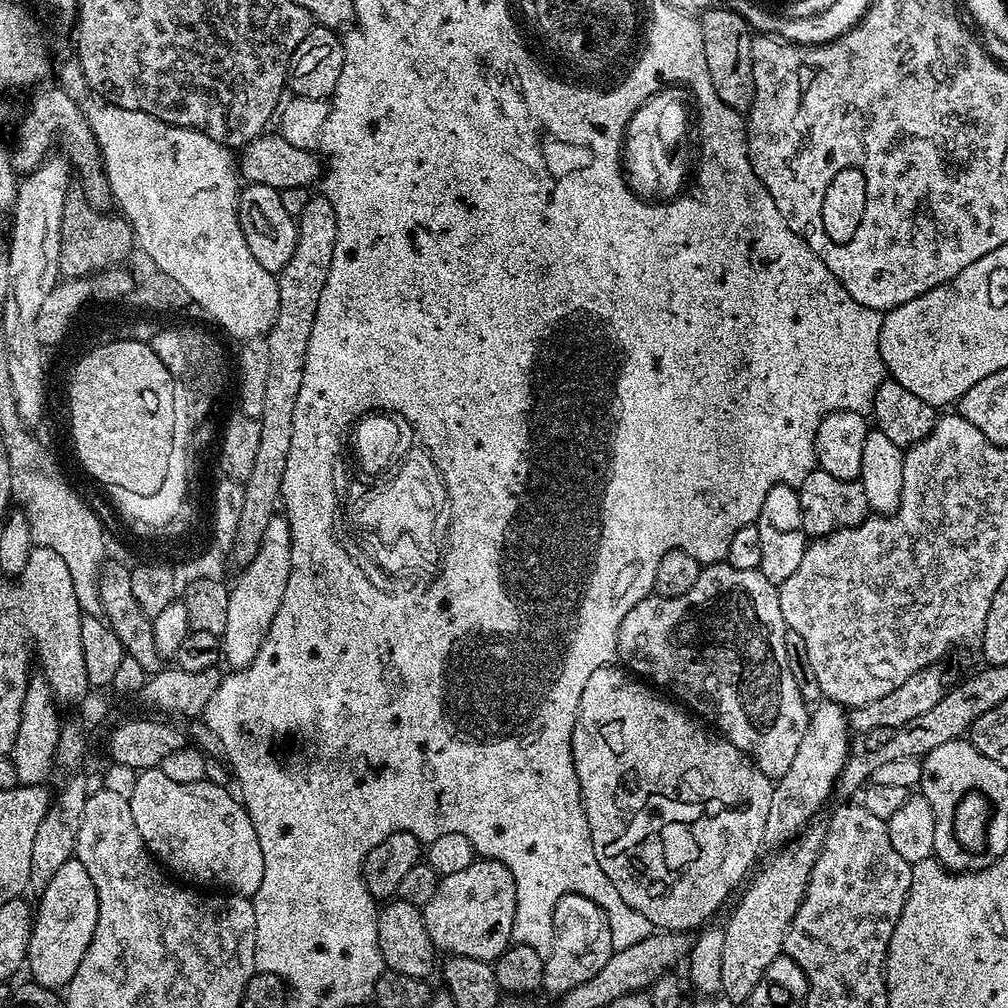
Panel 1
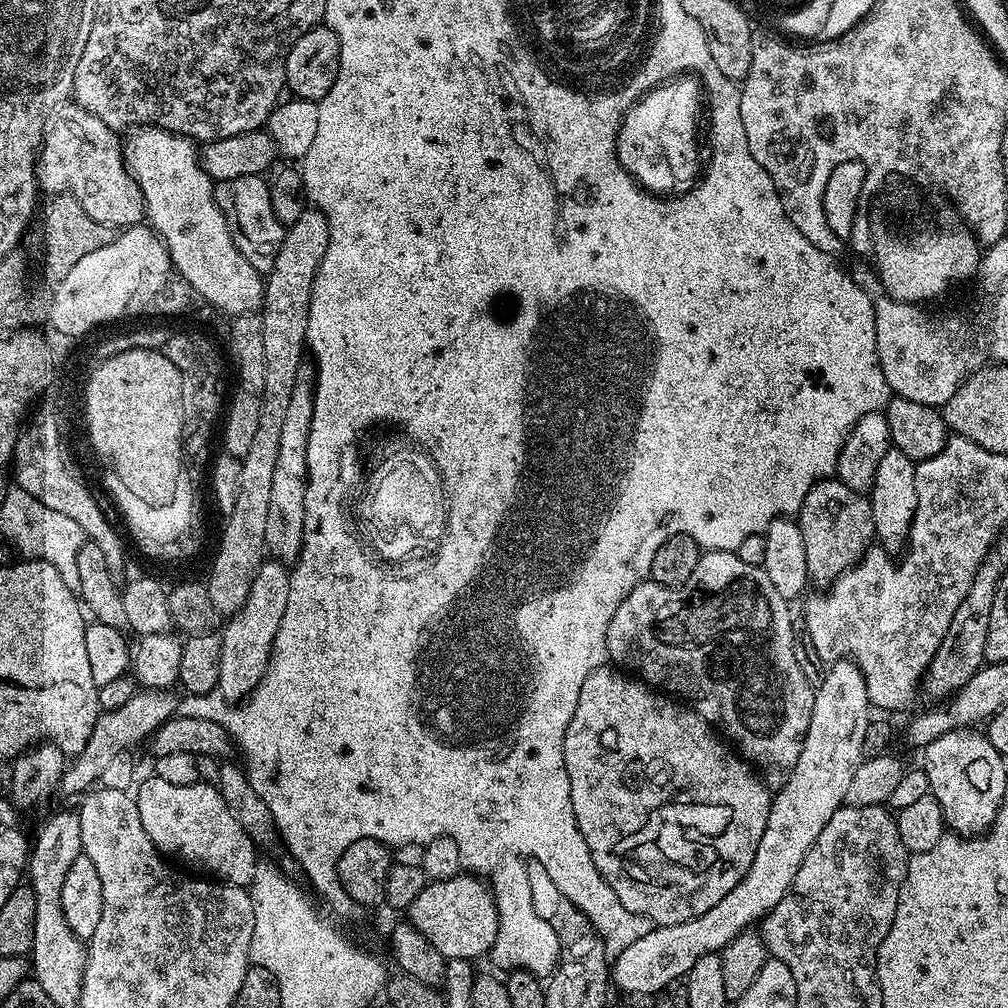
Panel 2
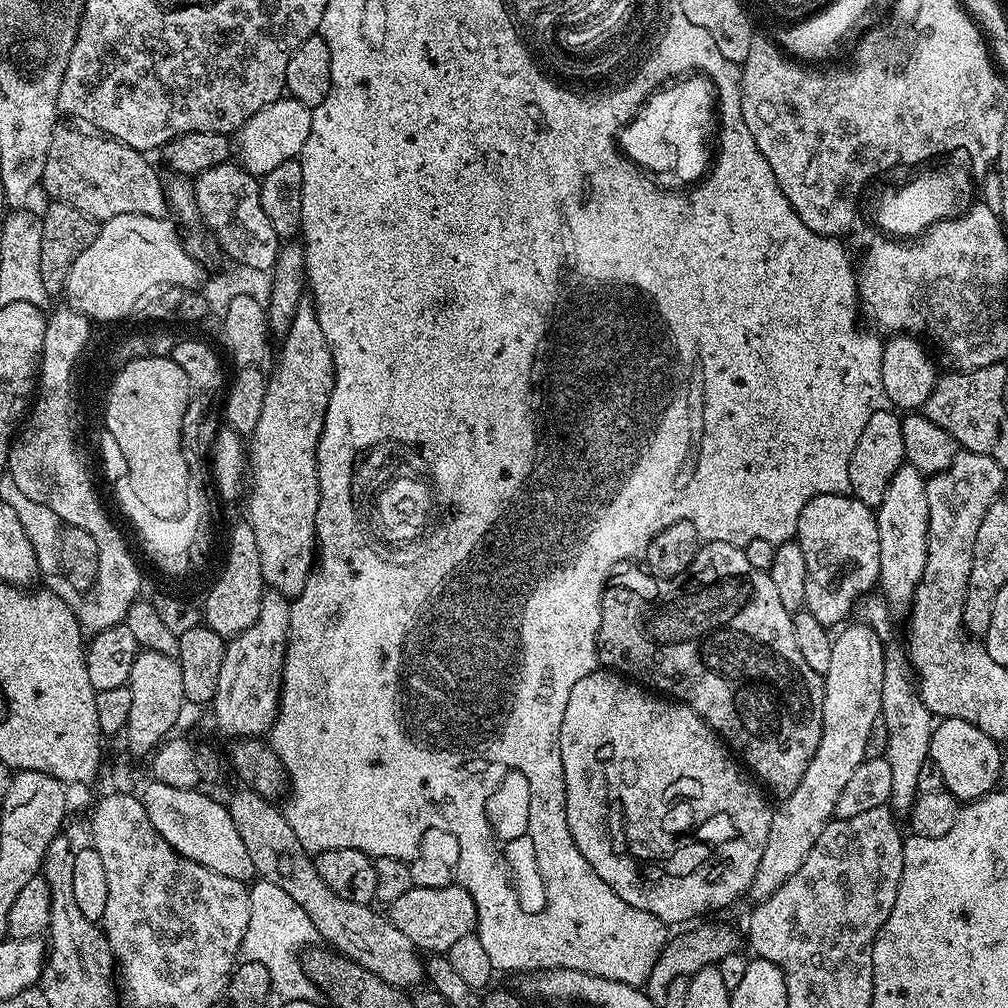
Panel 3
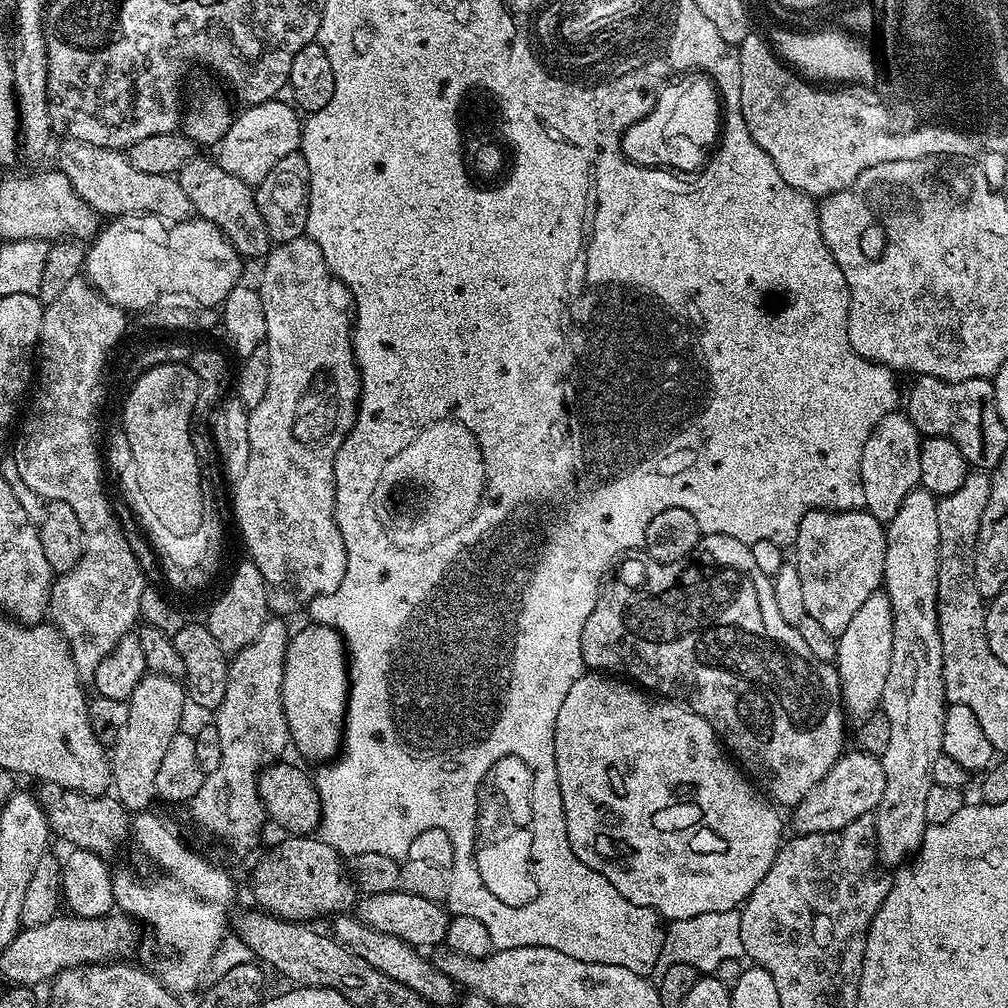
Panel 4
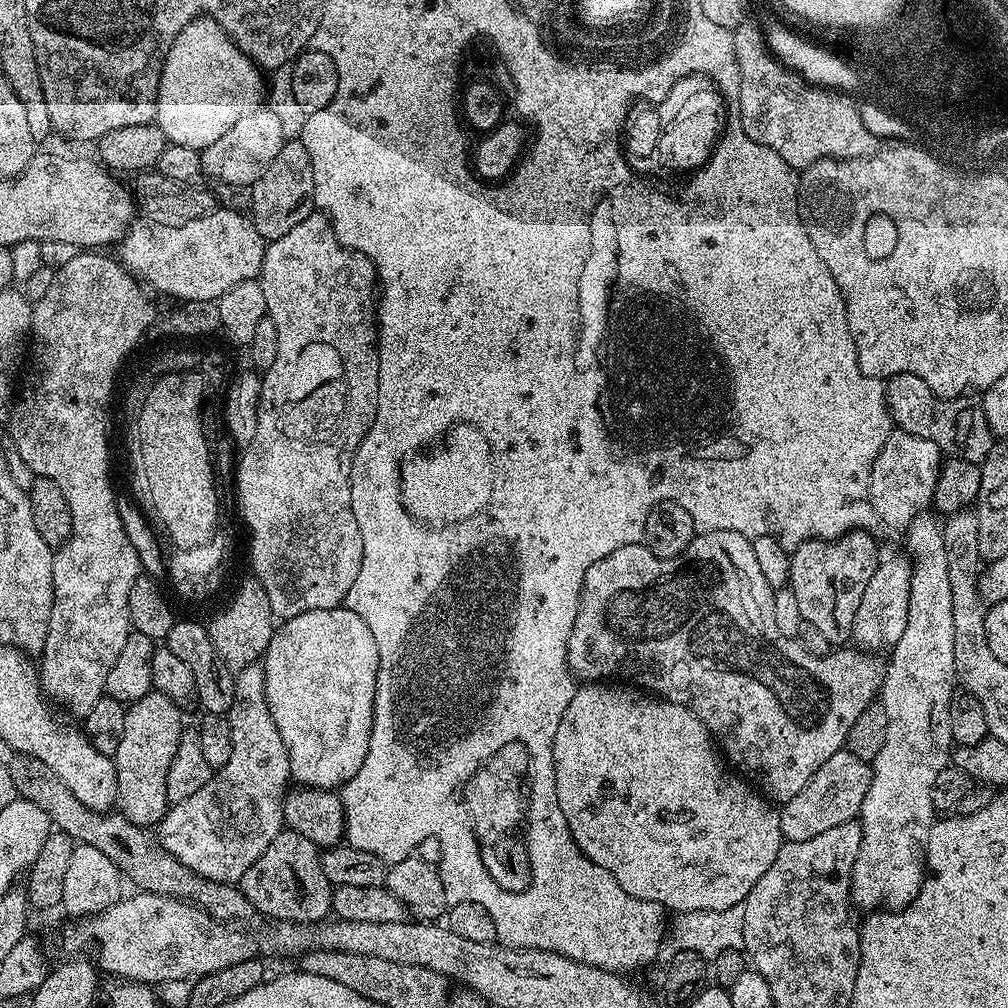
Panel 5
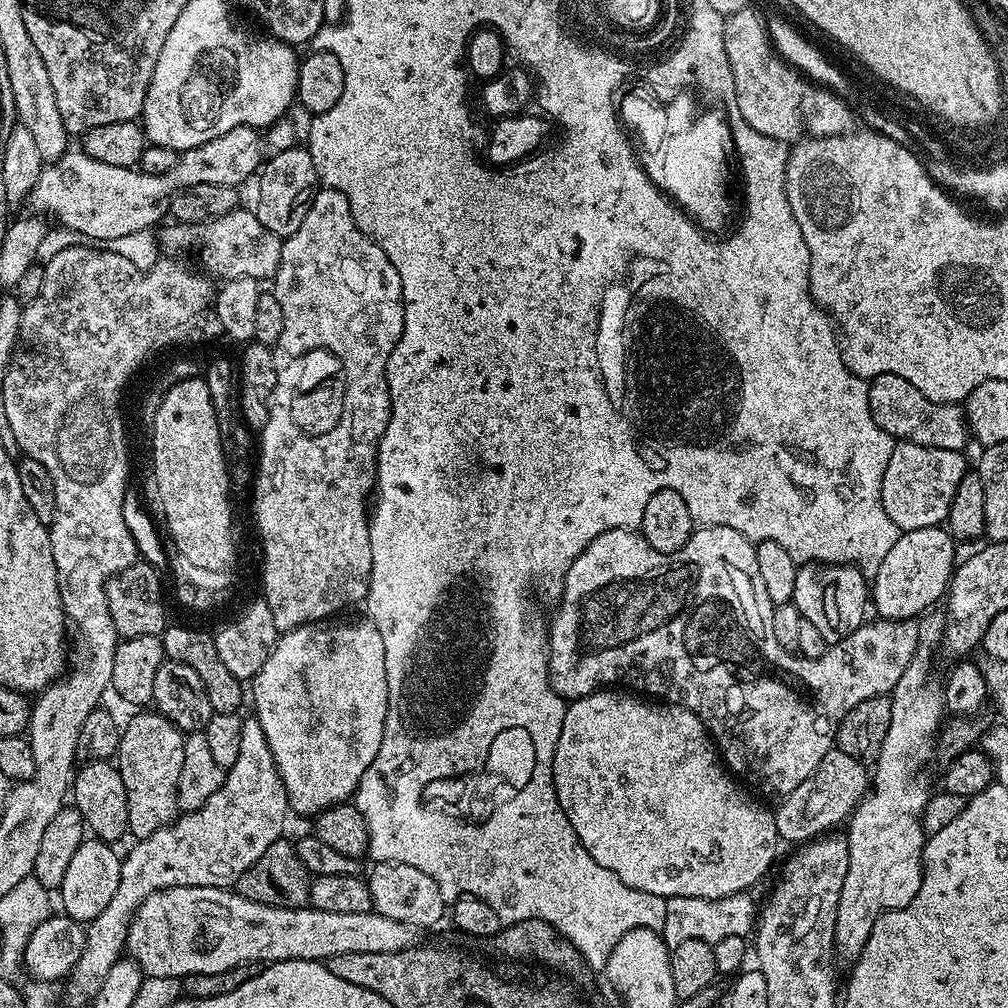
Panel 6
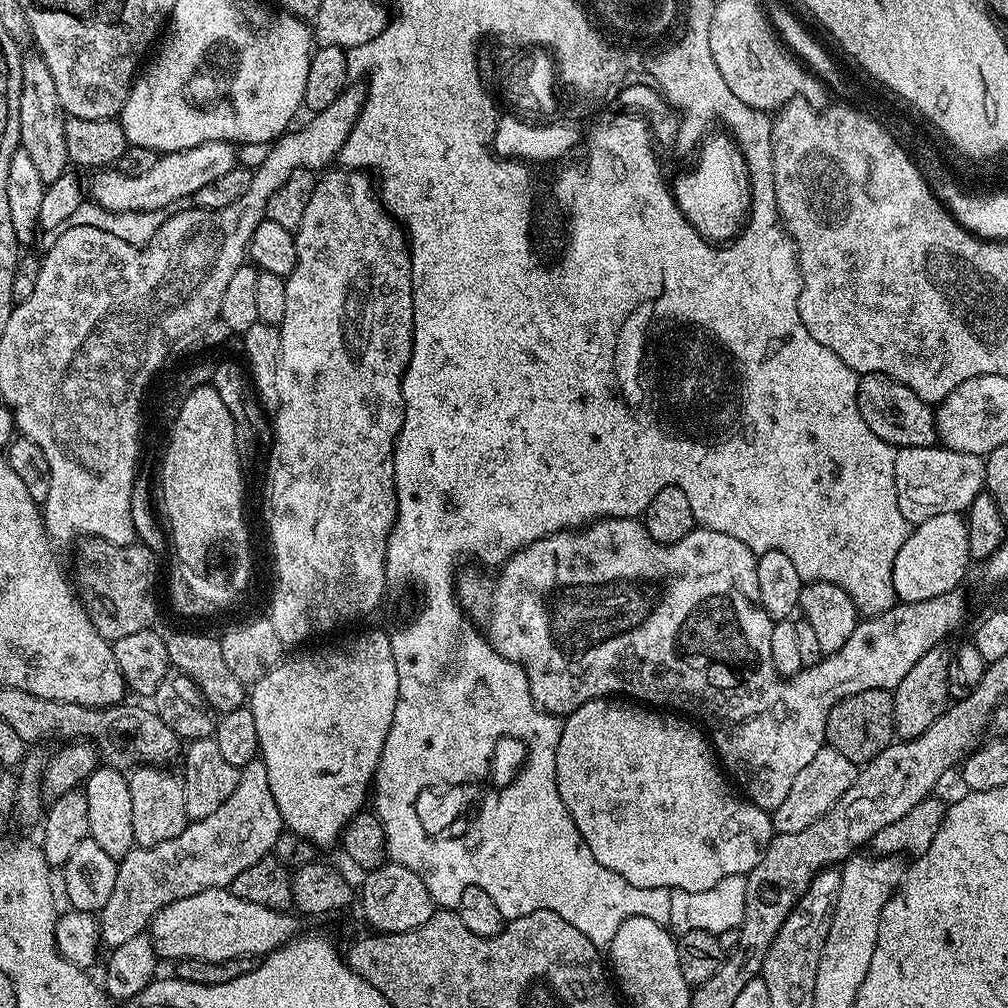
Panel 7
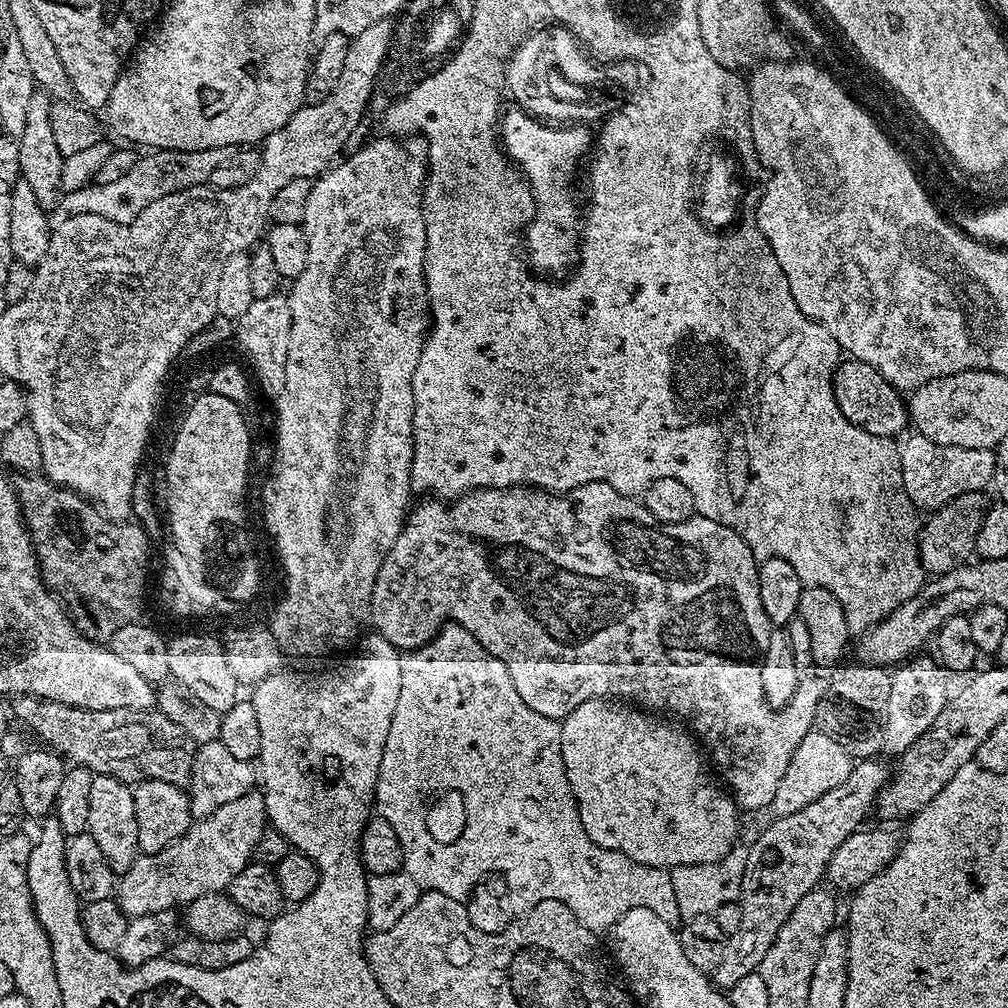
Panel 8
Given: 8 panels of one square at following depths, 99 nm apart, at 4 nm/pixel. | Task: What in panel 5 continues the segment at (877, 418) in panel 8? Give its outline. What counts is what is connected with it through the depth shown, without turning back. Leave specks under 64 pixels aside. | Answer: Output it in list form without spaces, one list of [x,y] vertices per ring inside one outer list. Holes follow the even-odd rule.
[[[898,374],[887,377],[884,396],[888,400],[892,423],[899,431],[926,438],[926,442],[934,442],[941,453],[971,464],[980,464],[986,454],[990,454],[994,433],[986,422],[983,403],[975,395],[956,396],[947,400],[936,396],[934,390],[930,390],[930,386],[918,378],[918,374]]]

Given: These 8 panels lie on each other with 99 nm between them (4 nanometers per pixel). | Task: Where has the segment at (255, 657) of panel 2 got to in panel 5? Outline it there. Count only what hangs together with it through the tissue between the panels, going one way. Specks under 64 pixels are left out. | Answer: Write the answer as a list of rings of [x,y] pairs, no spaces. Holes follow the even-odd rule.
[[[259,663],[251,664],[235,673],[235,677],[234,702],[226,717],[230,726],[230,762],[215,769],[198,794],[190,794],[190,798],[172,804],[158,825],[158,842],[169,854],[194,874],[219,884],[236,884],[242,874],[254,866],[258,854],[262,854],[285,827],[284,798],[292,780],[288,748],[282,742],[282,734],[278,734],[278,726],[274,726],[274,717],[266,702],[263,667]]]

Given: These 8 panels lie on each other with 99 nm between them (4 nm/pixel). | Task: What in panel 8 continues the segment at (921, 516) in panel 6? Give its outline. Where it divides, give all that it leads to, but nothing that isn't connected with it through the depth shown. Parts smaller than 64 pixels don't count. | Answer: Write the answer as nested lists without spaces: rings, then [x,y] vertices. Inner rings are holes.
[[[912,434],[899,449],[903,489],[917,510],[939,510],[955,505],[961,498],[971,497],[968,496],[971,492],[980,492],[987,484],[989,487],[996,474],[996,454],[991,448],[970,450],[962,446],[942,446],[930,442],[930,438]]]

